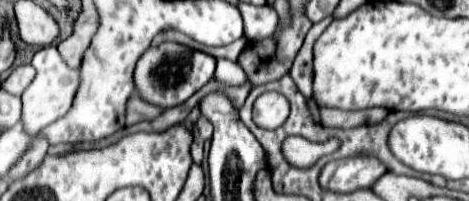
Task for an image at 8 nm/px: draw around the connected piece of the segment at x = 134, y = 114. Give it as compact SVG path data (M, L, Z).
M133 94L133 96L127 100L127 120L125 120L125 124L131 126L131 124L141 122L141 120L153 120L153 118L157 118L161 112L163 112L161 108L157 108L157 106L153 106L153 104L141 100L137 94Z

